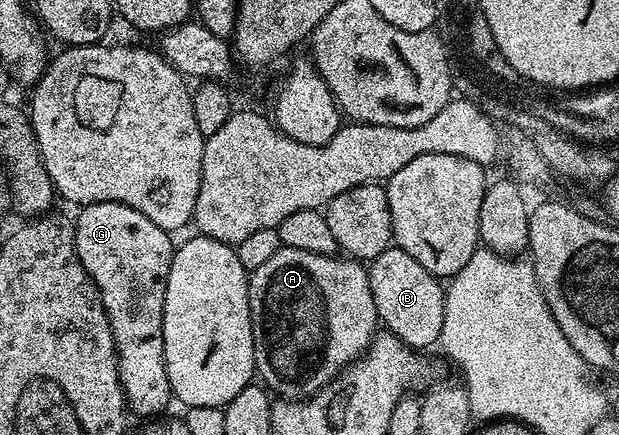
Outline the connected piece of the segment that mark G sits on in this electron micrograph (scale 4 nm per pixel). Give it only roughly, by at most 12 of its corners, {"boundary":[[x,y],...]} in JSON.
{"boundary":[[95,202],[74,219],[130,413],[173,402],[163,347],[172,235]]}

